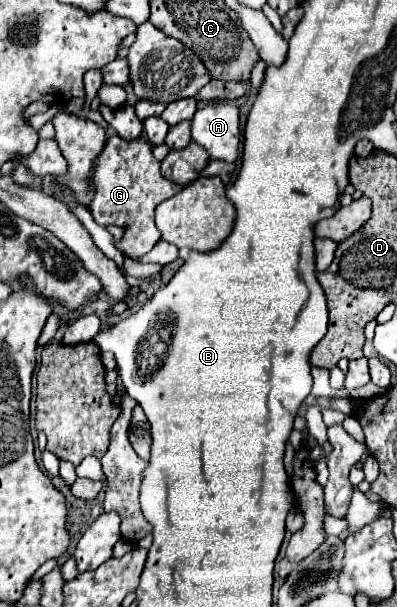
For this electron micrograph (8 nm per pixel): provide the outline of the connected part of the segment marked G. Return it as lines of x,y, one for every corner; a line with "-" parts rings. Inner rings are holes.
115,132
109,134
109,140
105,148
101,150
97,162
95,162
95,198
89,206
93,220
99,226
119,226
123,228
123,238
115,240
115,246
129,256
131,260
139,260
143,254
147,254
159,240
161,232
157,230
153,222
153,214
157,204
163,200
175,196
181,186
177,186
171,180
165,180
159,172
159,162
151,154
151,144
145,138
135,140
123,140

